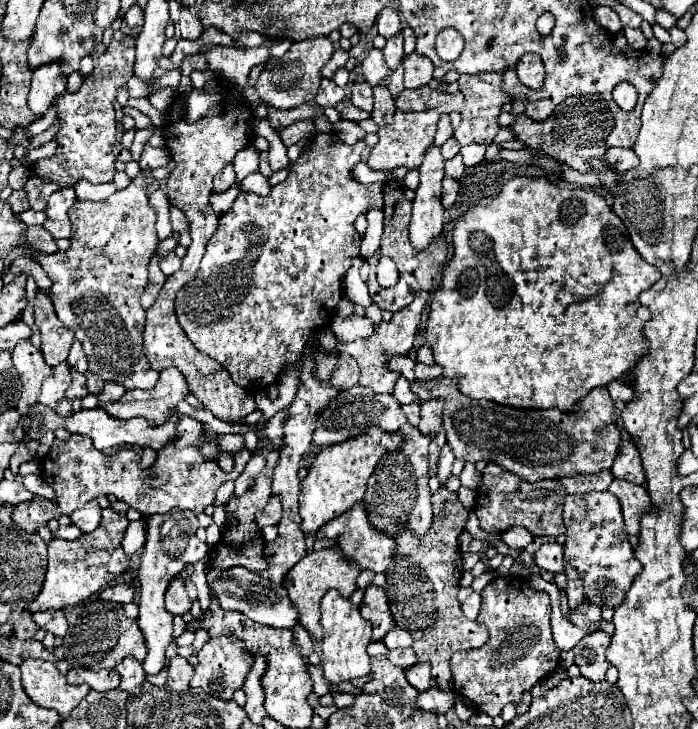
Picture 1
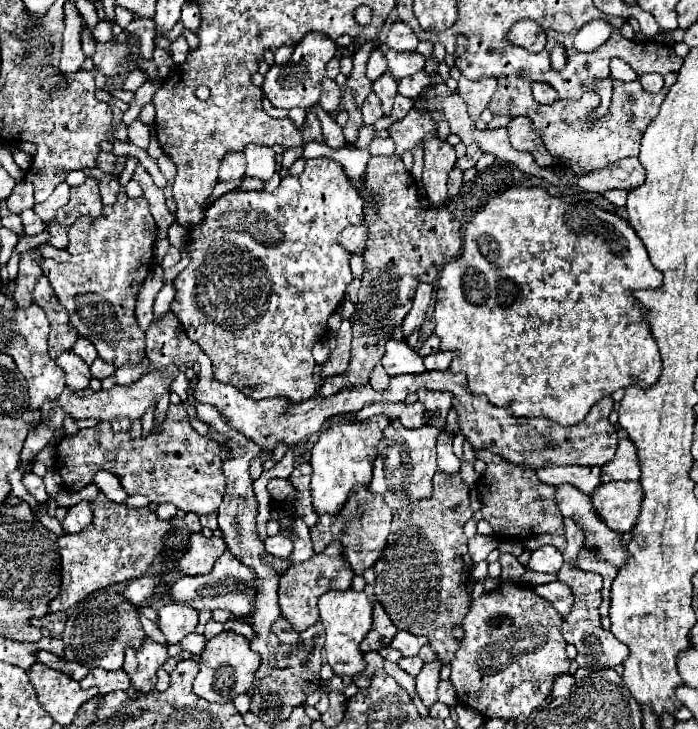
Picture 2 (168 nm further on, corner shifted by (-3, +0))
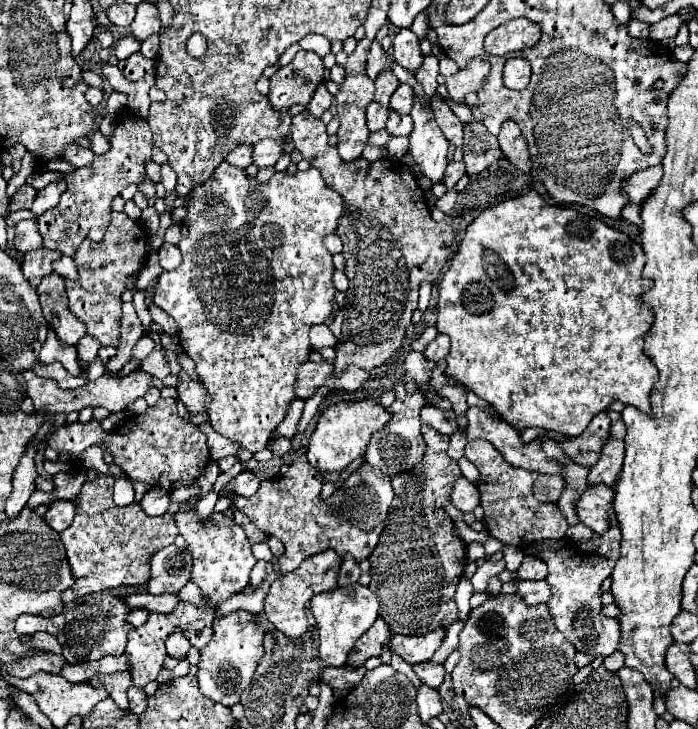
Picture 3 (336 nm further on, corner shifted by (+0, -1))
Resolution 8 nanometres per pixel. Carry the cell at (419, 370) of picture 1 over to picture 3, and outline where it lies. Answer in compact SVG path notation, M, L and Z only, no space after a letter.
M437 334L437 338L425 348L425 358L431 360L431 362L441 362L447 354L449 354L449 338L443 336L443 334Z

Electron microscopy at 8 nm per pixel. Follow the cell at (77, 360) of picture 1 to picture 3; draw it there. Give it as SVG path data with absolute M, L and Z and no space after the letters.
M83 336L79 340L79 344L77 344L77 352L79 352L81 364L89 366L97 358L97 350L99 350L99 344L91 336Z

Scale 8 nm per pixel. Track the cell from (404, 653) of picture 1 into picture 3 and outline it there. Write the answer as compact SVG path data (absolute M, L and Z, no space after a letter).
M421 662L421 664L413 666L413 672L421 678L423 684L429 684L433 688L439 688L443 684L443 676L445 676L443 666L437 666L431 662Z

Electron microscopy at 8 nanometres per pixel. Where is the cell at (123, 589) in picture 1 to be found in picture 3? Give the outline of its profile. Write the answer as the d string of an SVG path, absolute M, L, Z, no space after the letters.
M175 544L151 556L151 578L147 592L163 594L167 590L181 590L189 582L189 554Z

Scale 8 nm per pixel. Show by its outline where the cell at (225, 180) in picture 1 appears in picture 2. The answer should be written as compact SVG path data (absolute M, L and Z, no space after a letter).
M242 151L226 153L222 167L220 167L220 179L222 181L240 179L240 177L244 177L244 169L246 169L246 157L244 157Z

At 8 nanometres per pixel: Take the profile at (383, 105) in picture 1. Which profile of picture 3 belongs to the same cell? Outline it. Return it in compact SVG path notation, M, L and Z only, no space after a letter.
M383 70L379 76L377 76L377 80L375 80L375 102L379 102L381 106L389 106L389 98L391 98L391 94L397 90L397 86L399 86L399 80L393 76L393 72L391 70Z

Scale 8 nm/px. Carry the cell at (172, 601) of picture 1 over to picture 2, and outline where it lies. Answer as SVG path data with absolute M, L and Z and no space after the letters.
M166 603L158 611L158 627L170 645L180 643L186 635L194 633L196 625L198 625L198 611L188 609L186 605Z

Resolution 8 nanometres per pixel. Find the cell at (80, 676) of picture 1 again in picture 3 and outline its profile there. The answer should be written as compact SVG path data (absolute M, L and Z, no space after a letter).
M113 672L113 674L95 674L87 682L89 686L101 686L109 692L109 696L117 702L121 710L129 710L129 700L127 700L127 688L131 686L131 676L127 672Z

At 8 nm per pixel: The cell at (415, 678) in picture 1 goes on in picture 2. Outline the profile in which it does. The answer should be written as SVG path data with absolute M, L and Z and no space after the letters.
M432 661L432 663L424 663L422 671L416 677L416 691L424 703L424 707L432 707L438 701L438 681L440 681L440 663Z

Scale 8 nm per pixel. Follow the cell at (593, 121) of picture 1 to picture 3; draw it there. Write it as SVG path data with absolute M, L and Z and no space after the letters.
M513 120L503 122L503 128L499 132L499 146L505 154L505 158L509 158L519 170L523 172L531 172L531 154L527 148L527 142L519 130L519 126Z

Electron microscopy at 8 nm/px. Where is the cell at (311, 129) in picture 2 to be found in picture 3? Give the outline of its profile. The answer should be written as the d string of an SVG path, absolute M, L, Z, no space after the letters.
M303 110L301 114L293 118L291 138L295 142L295 148L301 152L301 156L309 160L311 166L321 170L327 186L343 194L343 200L347 206L347 214L343 214L343 218L339 220L337 236L343 240L343 258L347 262L345 274L349 276L349 290L345 294L347 296L347 302L343 308L345 320L343 320L341 340L337 344L337 360L335 360L333 374L341 376L341 372L351 364L370 372L373 368L385 364L401 346L405 338L405 330L411 324L411 314L417 308L419 284L439 278L443 266L449 262L449 256L453 252L455 232L445 220L437 222L431 218L429 206L425 204L423 190L419 186L411 186L415 180L407 172L409 169L406 165L399 164L391 158L383 158L375 162L357 158L353 162L343 162L337 156L337 150L327 144L325 124L307 110Z

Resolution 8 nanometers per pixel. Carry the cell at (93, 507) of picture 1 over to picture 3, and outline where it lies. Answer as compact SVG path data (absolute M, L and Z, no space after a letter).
M55 500L47 514L45 514L45 522L55 530L55 532L63 532L67 526L71 526L75 512L77 510L77 502L73 500Z

